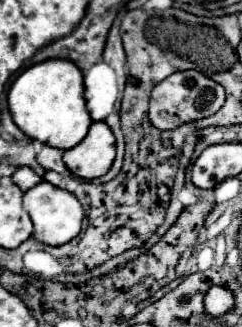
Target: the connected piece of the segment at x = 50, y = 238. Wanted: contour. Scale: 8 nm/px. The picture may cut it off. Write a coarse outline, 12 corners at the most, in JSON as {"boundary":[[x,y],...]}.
{"boundary":[[41,181],[25,191],[33,237],[57,247],[81,231],[73,193]]}

